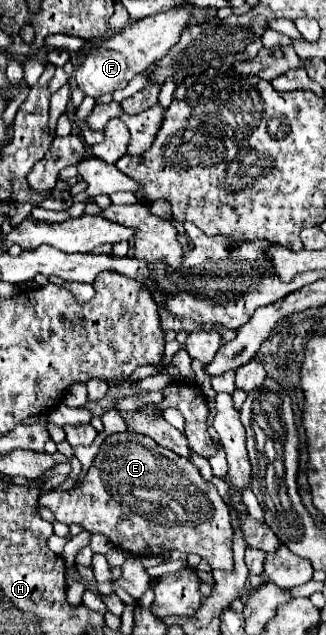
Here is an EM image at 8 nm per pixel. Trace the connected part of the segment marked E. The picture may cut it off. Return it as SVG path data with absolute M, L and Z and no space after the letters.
M121 431L109 435L103 443L99 453L93 459L93 465L85 473L81 485L59 491L47 489L39 497L39 507L47 507L53 511L55 519L65 525L79 523L89 533L105 535L115 547L135 555L135 557L151 557L161 555L167 551L181 551L185 555L195 553L205 559L211 569L231 571L233 569L233 551L231 551L231 517L229 507L217 493L211 481L205 481L197 467L191 465L185 457L171 453L171 449L163 449L151 437Z

